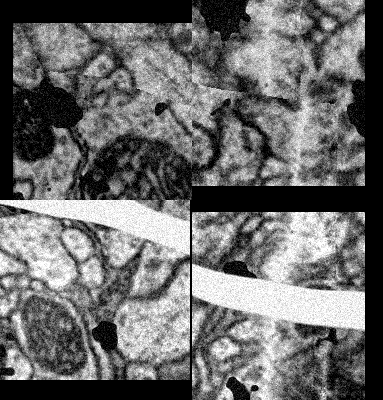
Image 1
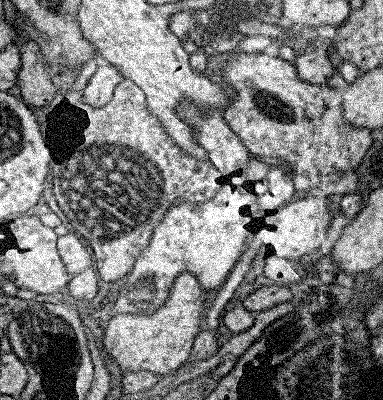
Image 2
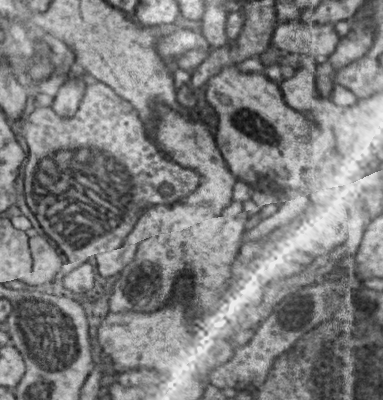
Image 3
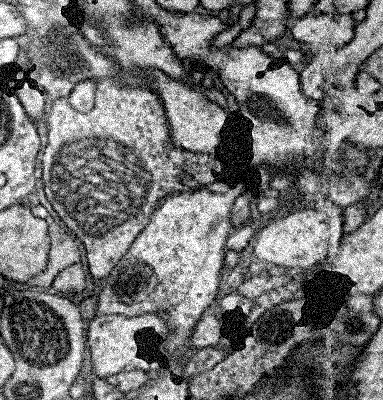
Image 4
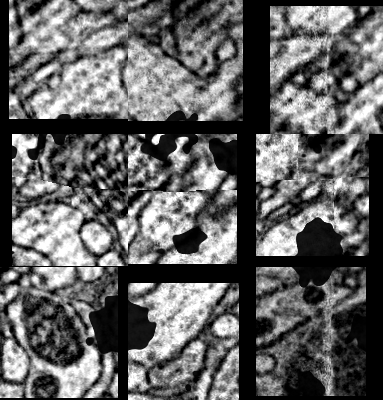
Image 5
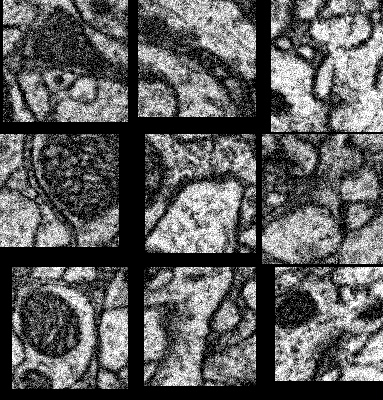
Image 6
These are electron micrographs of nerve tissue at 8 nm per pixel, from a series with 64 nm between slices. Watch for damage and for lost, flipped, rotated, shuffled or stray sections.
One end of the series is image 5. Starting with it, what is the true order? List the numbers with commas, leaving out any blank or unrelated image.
5, 1, 2, 3, 4, 6

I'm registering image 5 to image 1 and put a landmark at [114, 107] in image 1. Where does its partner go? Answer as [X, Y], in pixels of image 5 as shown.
[67, 85]

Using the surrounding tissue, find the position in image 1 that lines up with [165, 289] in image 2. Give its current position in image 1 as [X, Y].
[169, 282]

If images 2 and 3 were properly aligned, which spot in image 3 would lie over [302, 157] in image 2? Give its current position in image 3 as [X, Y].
[292, 181]

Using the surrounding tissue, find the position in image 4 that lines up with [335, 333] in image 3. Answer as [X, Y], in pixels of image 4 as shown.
[316, 346]

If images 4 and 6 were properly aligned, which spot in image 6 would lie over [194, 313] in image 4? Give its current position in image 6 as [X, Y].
[210, 299]

